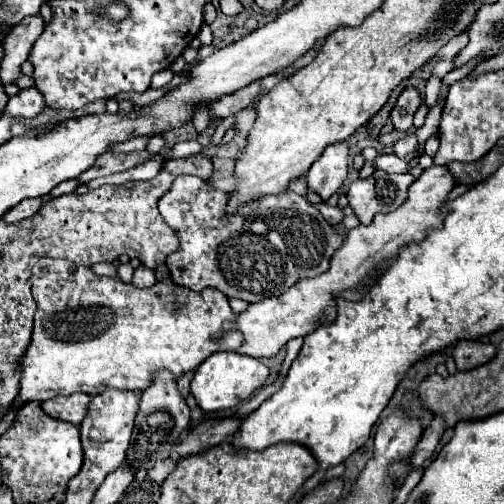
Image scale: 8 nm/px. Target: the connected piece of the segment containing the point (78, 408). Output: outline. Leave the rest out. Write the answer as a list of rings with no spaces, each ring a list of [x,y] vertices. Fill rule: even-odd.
[[[72,394],[72,396],[64,396],[64,398],[46,400],[46,402],[42,402],[42,408],[46,414],[56,416],[58,420],[66,420],[66,422],[78,426],[88,412],[90,400],[92,400],[92,396],[88,396],[88,394]]]

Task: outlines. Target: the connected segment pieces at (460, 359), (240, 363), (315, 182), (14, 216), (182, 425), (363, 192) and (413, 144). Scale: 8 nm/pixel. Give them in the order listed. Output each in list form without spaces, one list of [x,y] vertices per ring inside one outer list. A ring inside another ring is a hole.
[[[460,342],[456,344],[452,358],[458,366],[460,372],[478,368],[486,362],[490,362],[496,356],[496,348],[492,344],[484,344],[484,342]]]
[[[216,352],[196,368],[190,390],[204,412],[218,412],[234,408],[246,398],[250,398],[254,390],[262,388],[266,378],[268,378],[268,368],[260,360],[236,352]]]
[[[336,142],[320,154],[320,158],[310,166],[306,182],[310,190],[316,190],[326,202],[344,182],[348,166],[348,142]]]
[[[26,198],[26,200],[22,200],[16,208],[8,210],[2,220],[4,220],[6,224],[20,222],[20,220],[24,220],[24,218],[28,218],[28,216],[34,216],[40,208],[42,208],[42,198]]]
[[[168,370],[156,372],[152,378],[152,384],[146,390],[142,390],[142,396],[140,396],[140,408],[138,408],[136,424],[132,430],[132,442],[126,452],[128,464],[138,470],[154,468],[158,460],[164,460],[170,456],[172,446],[176,444],[178,436],[188,428],[188,424],[190,424],[190,408],[184,396],[178,392],[174,374],[170,374]]]
[[[376,170],[366,180],[352,182],[348,190],[348,202],[354,208],[360,224],[370,224],[378,212],[392,212],[400,208],[408,198],[408,188],[416,178],[406,174],[388,174]]]
[[[406,134],[402,140],[398,140],[396,146],[394,146],[394,154],[398,158],[412,160],[418,154],[418,138],[416,138],[416,134]]]

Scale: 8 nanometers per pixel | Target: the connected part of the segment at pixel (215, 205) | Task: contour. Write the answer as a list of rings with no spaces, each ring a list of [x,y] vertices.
[[[180,174],[176,176],[170,192],[166,192],[166,196],[162,196],[162,200],[158,202],[164,222],[176,232],[180,240],[178,250],[166,258],[166,266],[174,284],[190,288],[194,292],[210,286],[224,292],[228,298],[260,302],[264,298],[280,296],[298,280],[314,278],[330,268],[332,254],[340,248],[342,238],[338,236],[338,228],[330,226],[322,218],[322,214],[306,202],[304,196],[292,190],[260,196],[238,208],[234,214],[224,212],[228,198],[228,192],[212,188],[208,180]]]

